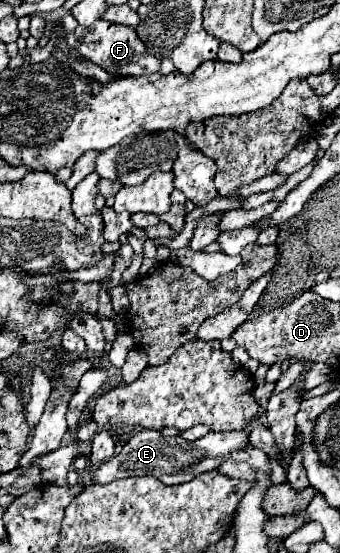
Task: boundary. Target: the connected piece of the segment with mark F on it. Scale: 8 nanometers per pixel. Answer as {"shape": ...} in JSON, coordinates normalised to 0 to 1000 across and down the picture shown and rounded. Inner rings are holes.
{"shape":[[[288,34],[265,49],[229,49],[218,60],[200,60],[194,78],[212,89],[229,89],[241,103],[265,107],[271,114],[294,118],[300,125],[312,125],[335,136],[412,139],[412,136],[441,136],[441,132],[471,128],[471,107],[453,99],[435,99],[429,81],[406,71],[406,60],[388,49],[359,49],[359,45]]]}

